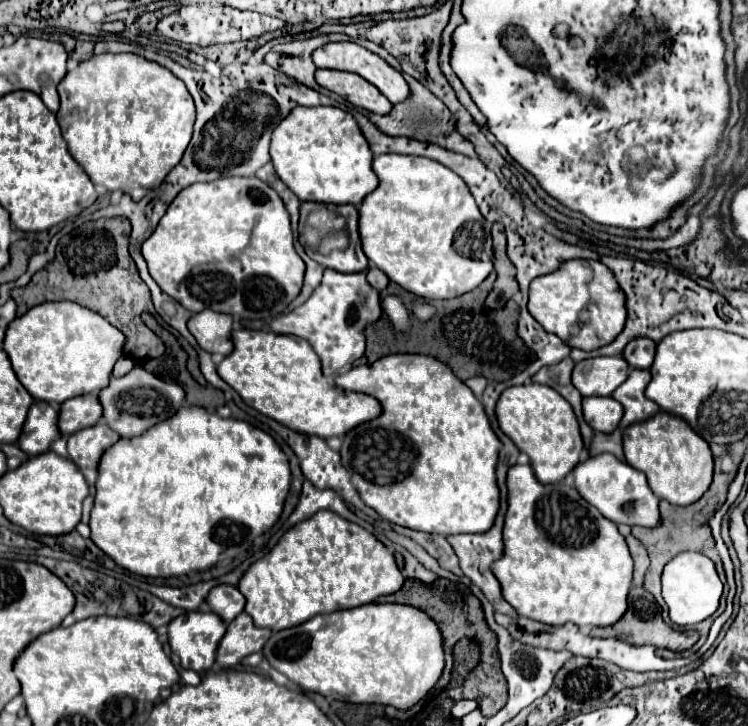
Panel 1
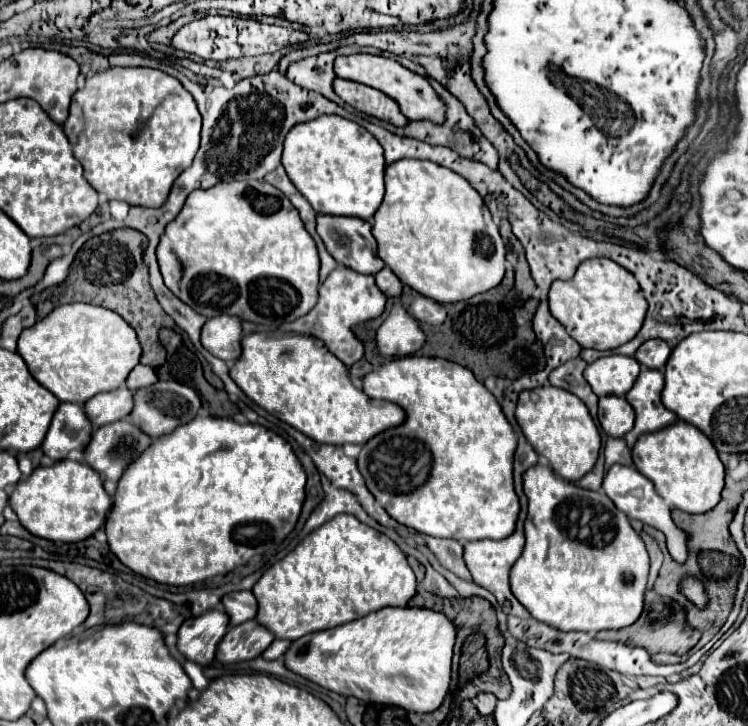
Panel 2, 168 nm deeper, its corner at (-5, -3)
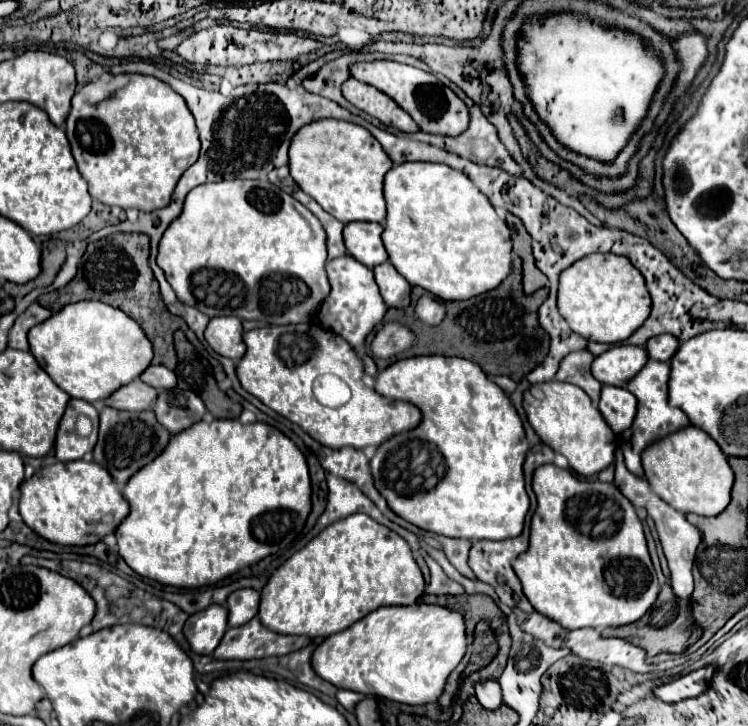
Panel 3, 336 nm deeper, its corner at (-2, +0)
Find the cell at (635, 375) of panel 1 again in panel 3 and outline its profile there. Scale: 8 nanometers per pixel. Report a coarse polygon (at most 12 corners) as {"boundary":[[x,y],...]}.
{"boundary":[[647,361],[629,381],[637,415],[621,435],[625,467],[643,475],[641,451],[689,425],[667,403],[669,363]]}

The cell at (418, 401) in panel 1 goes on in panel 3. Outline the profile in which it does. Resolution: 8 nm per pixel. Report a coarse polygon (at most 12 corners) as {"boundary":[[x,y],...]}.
{"boundary":[[409,357],[375,391],[421,411],[369,461],[419,529],[523,531],[529,443],[461,357]]}

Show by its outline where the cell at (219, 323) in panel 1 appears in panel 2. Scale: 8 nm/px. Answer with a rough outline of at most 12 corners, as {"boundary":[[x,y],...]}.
{"boundary":[[214,316],[202,346],[220,360],[242,354],[236,316]]}

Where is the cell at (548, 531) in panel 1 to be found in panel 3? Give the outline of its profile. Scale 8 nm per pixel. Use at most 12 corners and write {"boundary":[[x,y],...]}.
{"boundary":[[535,469],[533,609],[567,629],[641,619],[659,583],[613,483]]}

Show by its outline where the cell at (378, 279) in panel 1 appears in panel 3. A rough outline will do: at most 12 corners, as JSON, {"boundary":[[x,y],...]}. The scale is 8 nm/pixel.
{"boundary":[[385,261],[373,269],[387,307],[407,307],[411,285]]}

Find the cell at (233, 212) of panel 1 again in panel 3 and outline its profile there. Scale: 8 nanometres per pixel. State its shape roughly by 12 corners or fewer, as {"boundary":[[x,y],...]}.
{"boundary":[[267,179],[191,189],[157,265],[207,317],[307,323],[325,231]]}

